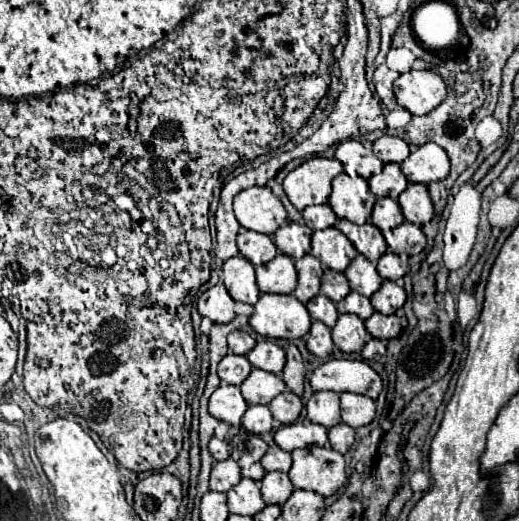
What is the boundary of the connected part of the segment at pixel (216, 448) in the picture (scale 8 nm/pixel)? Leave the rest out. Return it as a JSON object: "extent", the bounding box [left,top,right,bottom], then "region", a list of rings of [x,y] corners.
{"extent":[209,437,229,461],"region":[[[213,437],[213,439],[209,441],[209,451],[211,451],[211,455],[213,455],[215,461],[223,461],[223,459],[229,457],[229,447],[227,447],[227,443],[221,441],[221,439],[217,439],[217,437]]]}

